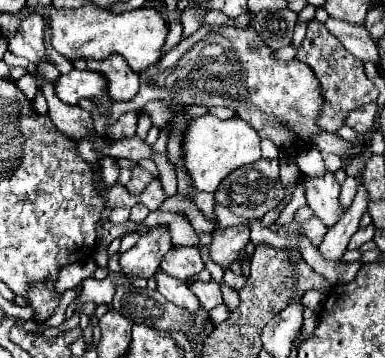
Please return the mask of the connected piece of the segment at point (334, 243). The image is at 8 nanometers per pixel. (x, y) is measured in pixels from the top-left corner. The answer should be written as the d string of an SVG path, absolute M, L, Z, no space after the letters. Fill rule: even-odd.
M360 183L358 193L354 197L354 203L344 213L344 217L340 217L340 221L328 229L322 245L318 247L324 261L340 261L342 259L342 255L346 253L348 241L358 231L358 221L366 213L366 209L368 209L368 193Z

